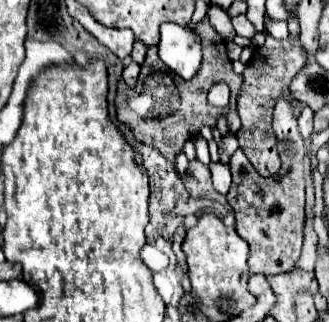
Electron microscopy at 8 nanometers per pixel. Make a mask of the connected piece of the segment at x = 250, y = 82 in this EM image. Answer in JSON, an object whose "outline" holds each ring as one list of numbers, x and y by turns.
{"outline":[[268,36,262,48,254,48,252,62,244,70,244,86,238,96,238,114,242,120,242,128,238,130,236,138,240,142,240,148,252,162,252,166,262,176,276,176,280,170,280,158,276,152,276,136,270,126,272,110,274,110,276,98,286,94,286,88,290,86,292,78,296,76,298,70,302,70,304,64,306,64,306,56,300,42,294,42,290,38,284,42,278,42]]}

